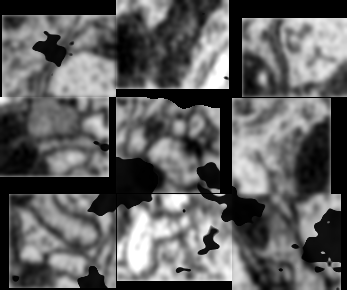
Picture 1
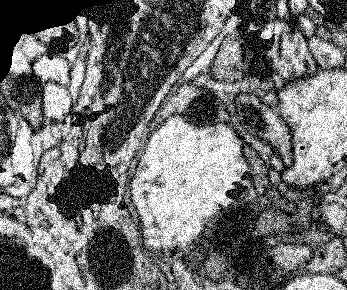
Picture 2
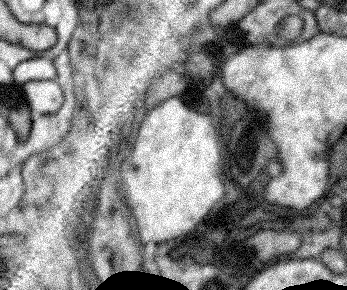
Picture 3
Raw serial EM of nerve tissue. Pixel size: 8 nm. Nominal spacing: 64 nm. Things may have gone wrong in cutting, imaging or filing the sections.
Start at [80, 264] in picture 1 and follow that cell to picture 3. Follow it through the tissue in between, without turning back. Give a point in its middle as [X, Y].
[36, 70]

